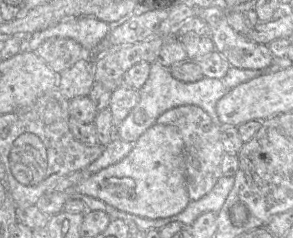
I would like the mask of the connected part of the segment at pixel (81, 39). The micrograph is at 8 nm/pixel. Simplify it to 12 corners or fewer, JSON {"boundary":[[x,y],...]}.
{"boundary":[[93,16],[69,17],[31,35],[34,52],[49,39],[70,38],[93,58],[110,24]]}

